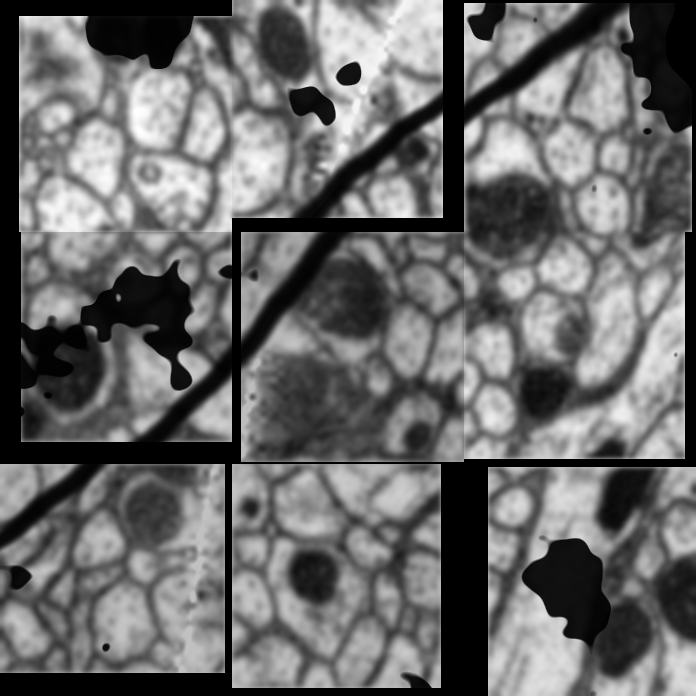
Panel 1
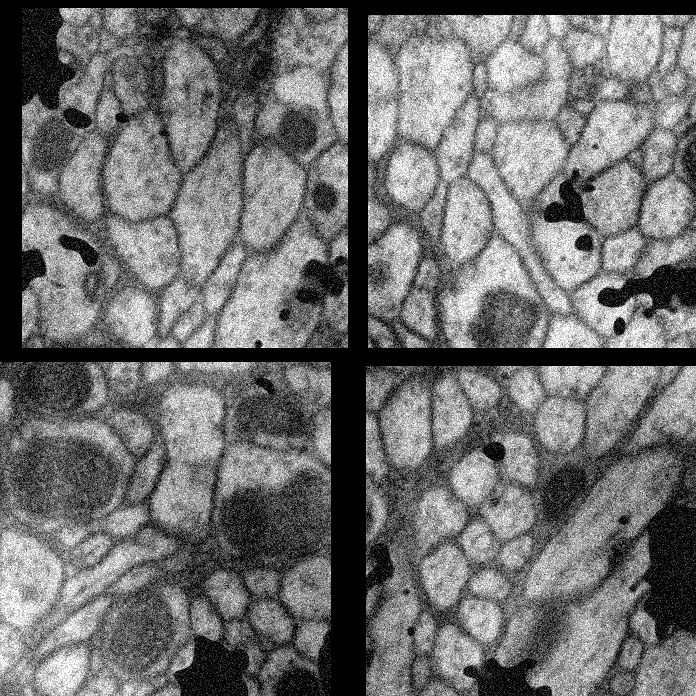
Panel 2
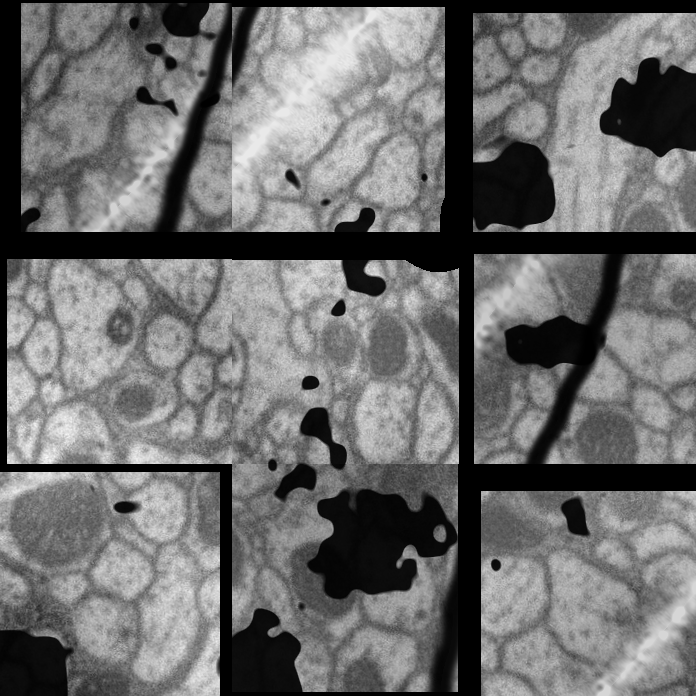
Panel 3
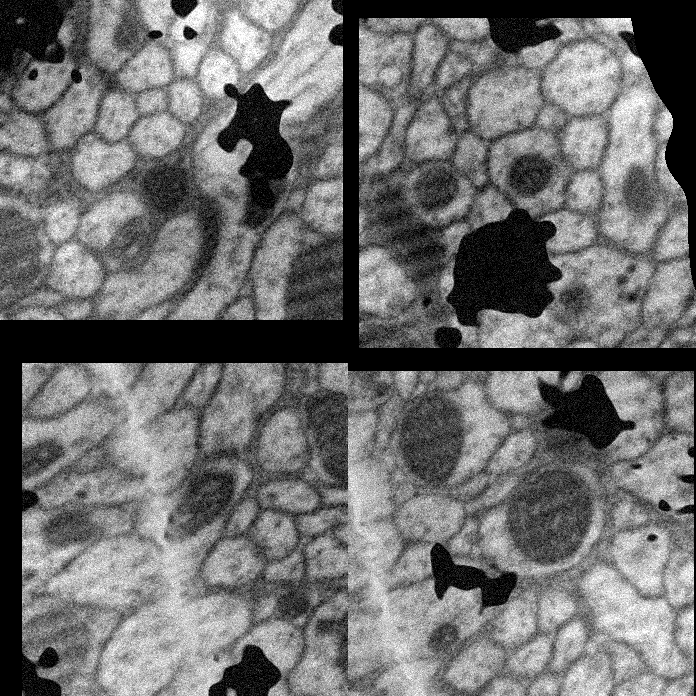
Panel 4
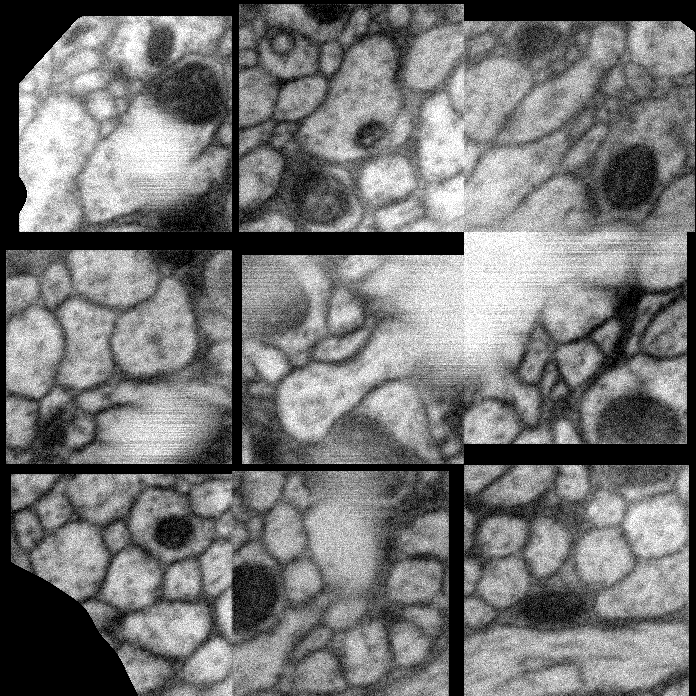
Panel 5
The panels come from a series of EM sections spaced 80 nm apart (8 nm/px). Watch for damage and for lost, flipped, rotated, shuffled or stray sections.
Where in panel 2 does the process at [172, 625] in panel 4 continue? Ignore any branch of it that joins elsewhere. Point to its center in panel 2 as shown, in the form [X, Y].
[434, 77]

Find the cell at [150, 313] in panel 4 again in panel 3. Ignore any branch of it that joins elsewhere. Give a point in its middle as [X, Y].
[215, 591]

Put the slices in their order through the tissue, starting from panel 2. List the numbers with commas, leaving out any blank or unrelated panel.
2, 5, 3, 1, 4

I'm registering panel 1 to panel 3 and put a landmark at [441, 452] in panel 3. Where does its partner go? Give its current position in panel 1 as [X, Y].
[217, 143]

